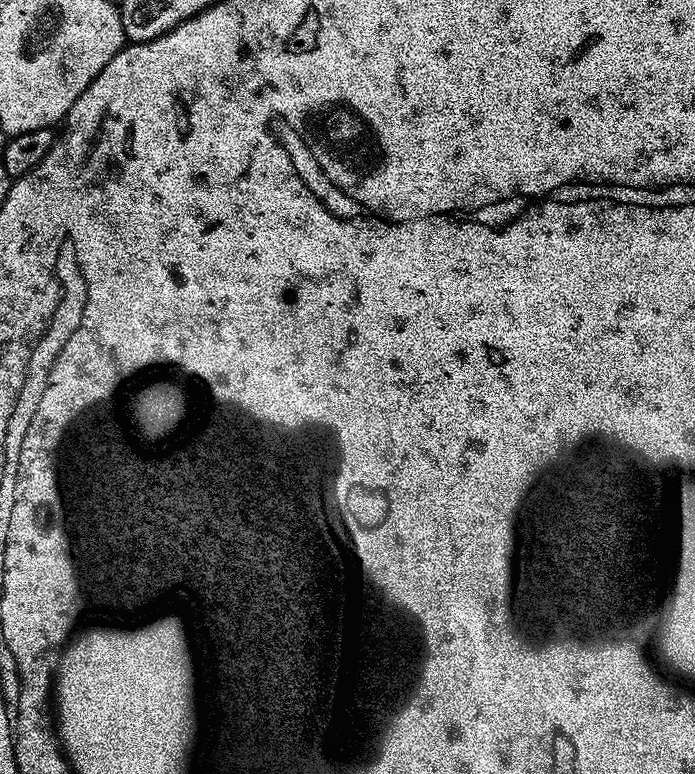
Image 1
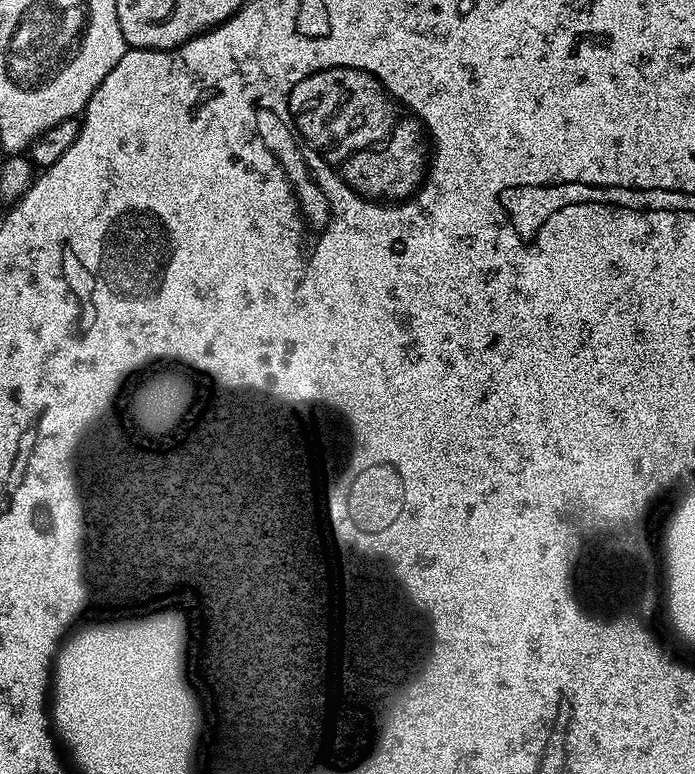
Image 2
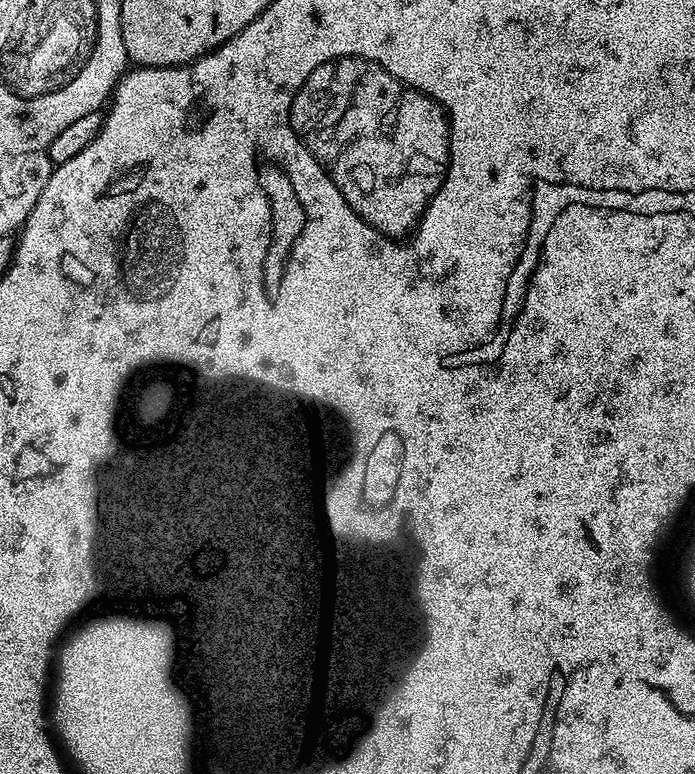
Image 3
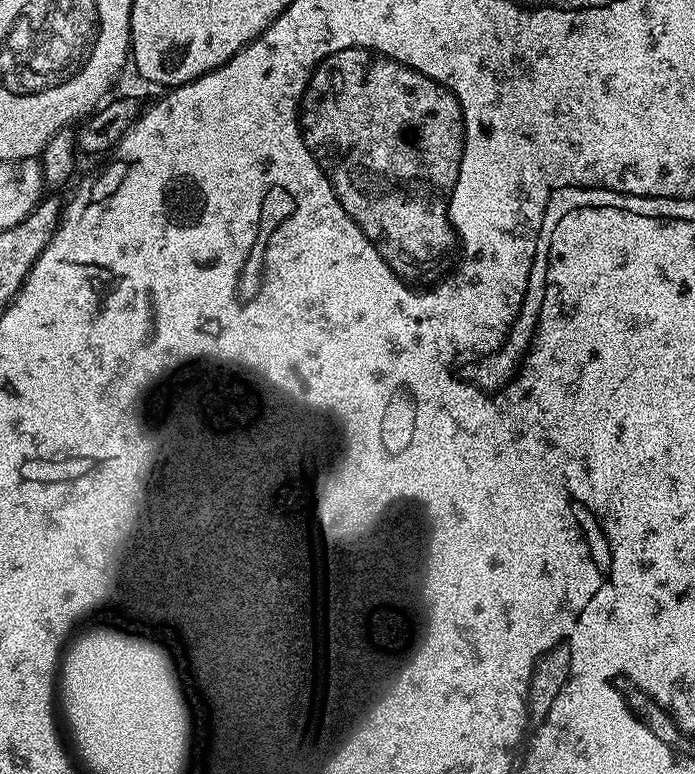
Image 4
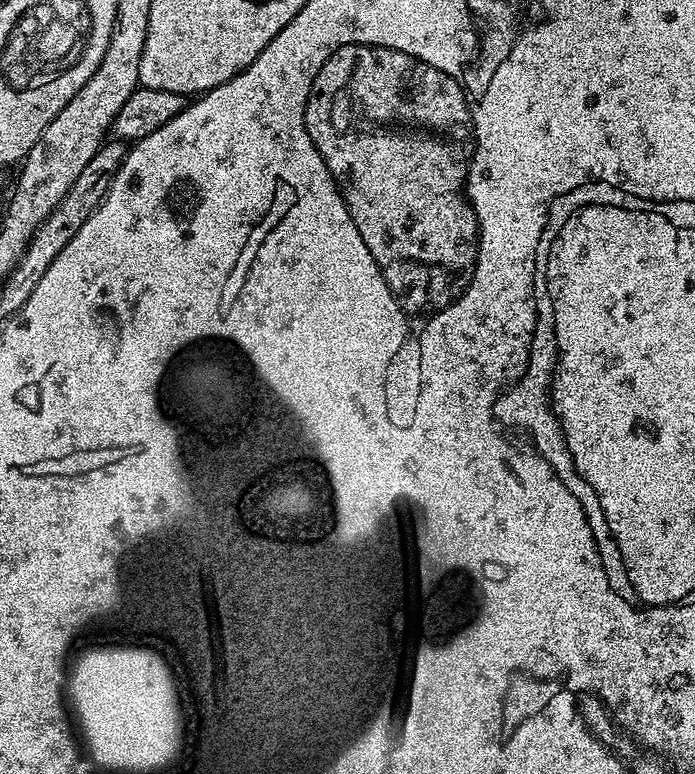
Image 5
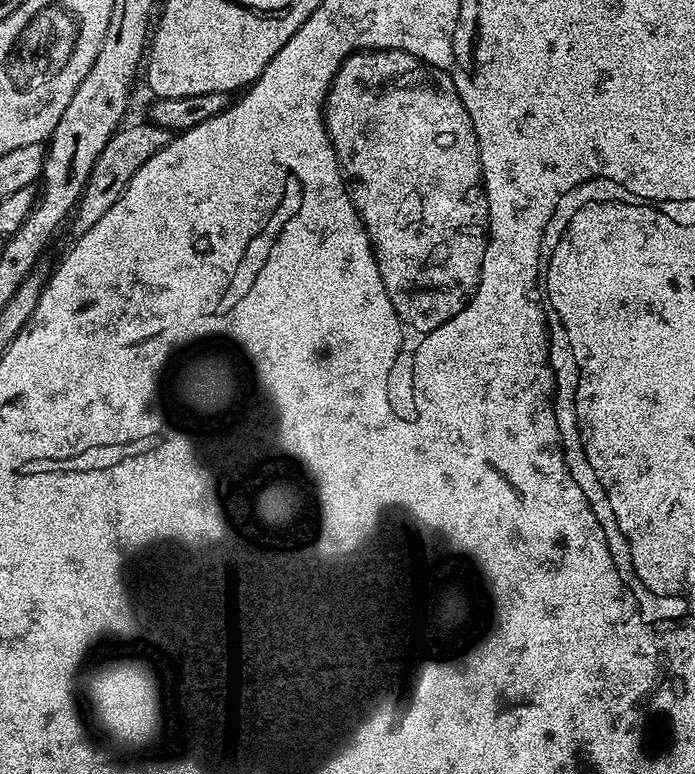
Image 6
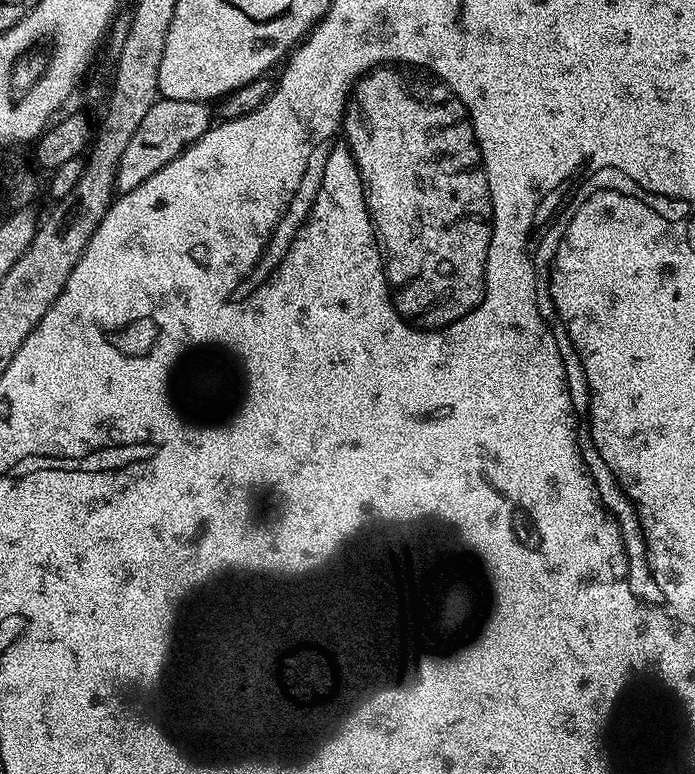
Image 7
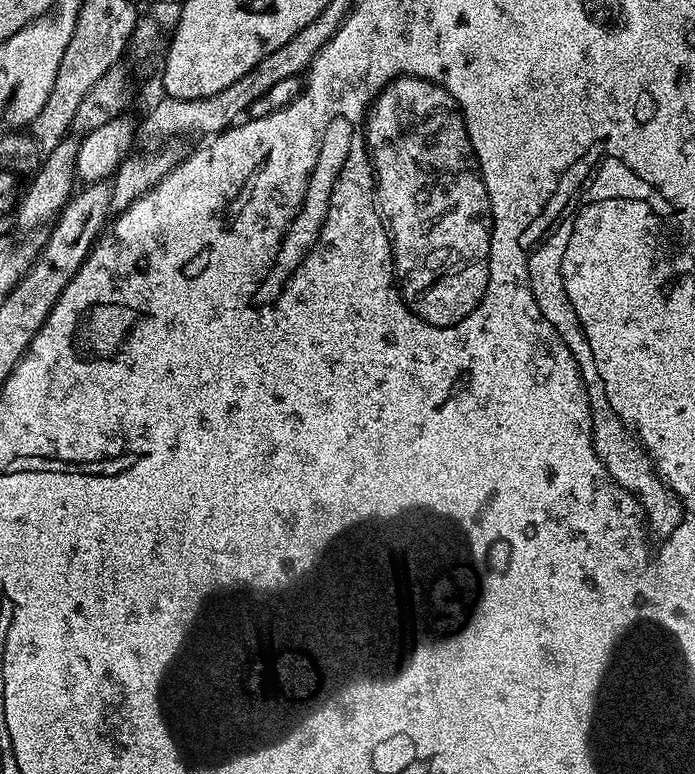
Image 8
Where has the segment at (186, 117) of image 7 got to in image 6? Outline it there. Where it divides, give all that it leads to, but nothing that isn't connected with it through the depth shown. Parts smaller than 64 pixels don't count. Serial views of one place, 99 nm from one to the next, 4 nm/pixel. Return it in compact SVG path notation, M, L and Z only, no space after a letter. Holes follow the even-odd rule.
M151 122L143 123L132 125L129 123L121 127L112 135L110 142L106 142L102 154L98 154L94 162L94 170L86 182L83 194L80 195L80 203L76 205L70 217L73 237L86 234L90 226L94 226L94 222L98 222L98 218L102 218L102 214L106 214L106 210L110 210L110 206L118 202L118 198L124 193L130 178L134 178L136 171L150 158L154 158L158 150L168 145L170 132L167 129Z

